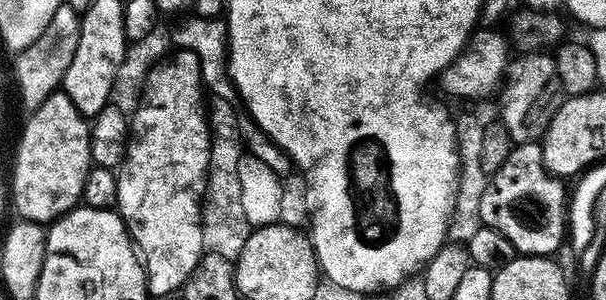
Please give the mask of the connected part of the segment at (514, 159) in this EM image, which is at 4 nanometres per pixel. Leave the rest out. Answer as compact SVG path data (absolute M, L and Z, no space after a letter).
M522 142L510 149L507 160L491 175L483 200L479 203L482 226L490 226L495 232L507 236L521 256L553 256L567 238L567 190L560 177L550 174L545 167L543 152L537 142Z

